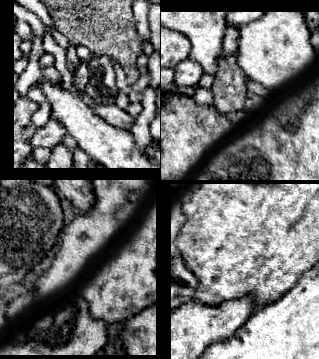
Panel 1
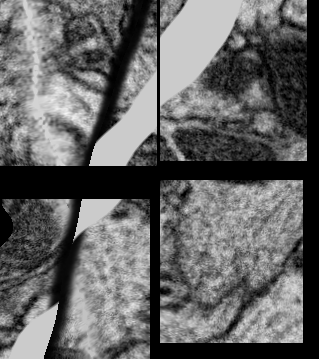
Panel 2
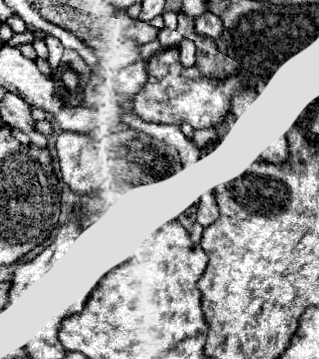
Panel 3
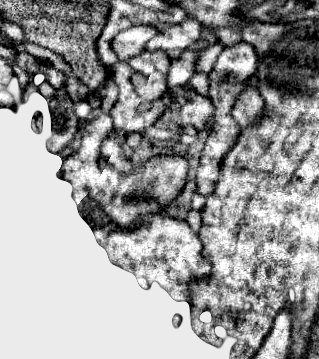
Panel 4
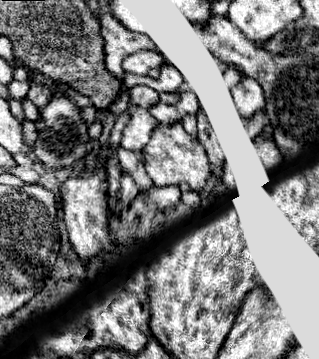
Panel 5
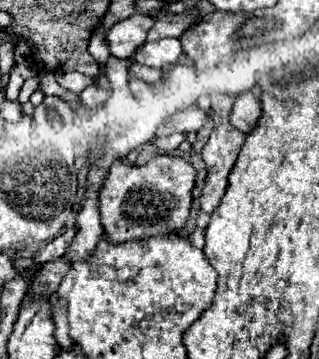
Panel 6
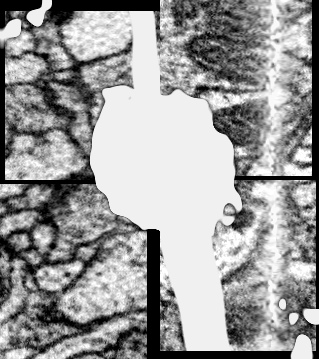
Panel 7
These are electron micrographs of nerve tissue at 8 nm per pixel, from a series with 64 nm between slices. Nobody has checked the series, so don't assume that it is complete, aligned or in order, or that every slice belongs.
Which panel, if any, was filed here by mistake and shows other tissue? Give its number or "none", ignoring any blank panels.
7

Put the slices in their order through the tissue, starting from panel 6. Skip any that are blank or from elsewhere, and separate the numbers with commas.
6, 4, 5, 3, 1, 2

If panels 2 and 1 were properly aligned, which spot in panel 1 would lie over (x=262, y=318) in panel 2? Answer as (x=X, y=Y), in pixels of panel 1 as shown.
(x=282, y=315)

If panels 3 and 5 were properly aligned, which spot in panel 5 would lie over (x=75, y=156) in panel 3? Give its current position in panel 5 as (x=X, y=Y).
(x=77, y=208)

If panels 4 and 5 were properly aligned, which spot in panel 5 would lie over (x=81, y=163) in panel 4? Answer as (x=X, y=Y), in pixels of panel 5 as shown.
(x=89, y=189)

